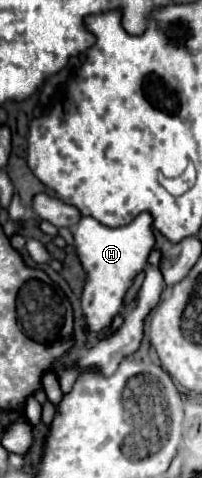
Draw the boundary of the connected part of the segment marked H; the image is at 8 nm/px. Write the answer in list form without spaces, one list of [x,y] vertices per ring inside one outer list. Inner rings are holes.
[[[142,212],[128,226],[110,228],[94,220],[92,216],[84,216],[74,226],[74,244],[78,250],[78,258],[82,268],[86,270],[86,284],[82,292],[82,310],[88,320],[88,328],[92,332],[102,330],[112,322],[112,318],[122,308],[122,298],[126,290],[132,286],[134,278],[144,270],[148,256],[154,248],[154,228],[152,216]]]

